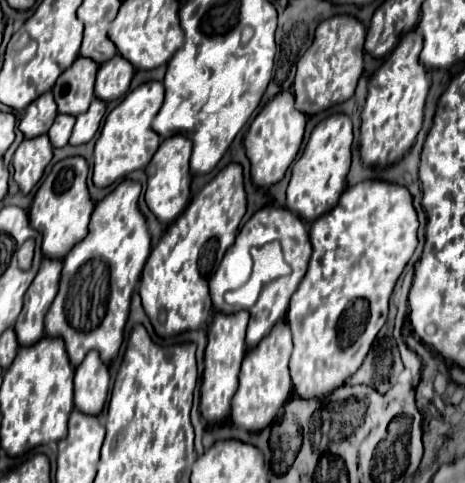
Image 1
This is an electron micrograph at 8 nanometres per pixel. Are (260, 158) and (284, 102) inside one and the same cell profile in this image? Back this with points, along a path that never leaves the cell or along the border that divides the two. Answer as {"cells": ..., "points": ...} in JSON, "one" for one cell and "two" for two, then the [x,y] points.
{"cells":"one","points":[[255,143],[255,126]]}

